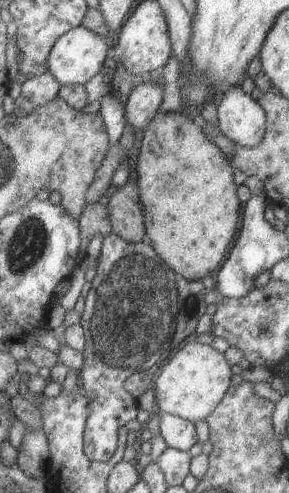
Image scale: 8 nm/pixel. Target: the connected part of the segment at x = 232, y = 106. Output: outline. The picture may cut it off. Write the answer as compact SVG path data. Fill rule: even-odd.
M223 86L223 96L216 100L217 120L220 133L228 137L236 146L248 149L256 147L265 134L265 111L250 95L244 93L240 86L226 88Z

